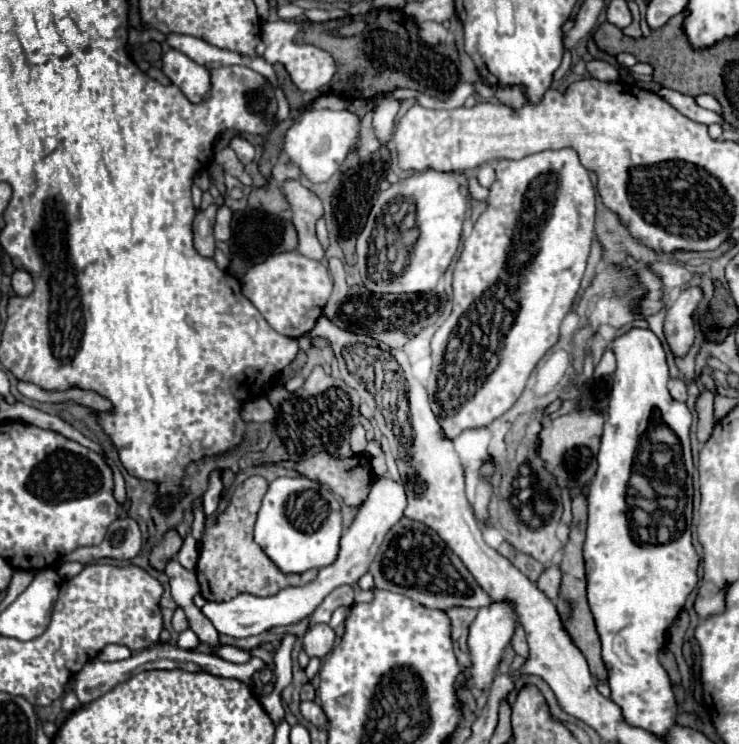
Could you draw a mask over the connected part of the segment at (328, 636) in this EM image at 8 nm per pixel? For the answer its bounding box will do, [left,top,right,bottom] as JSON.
[303,624,335,658]

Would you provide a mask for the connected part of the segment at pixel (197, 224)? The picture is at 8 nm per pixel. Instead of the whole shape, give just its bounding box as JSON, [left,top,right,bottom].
[193,206,217,256]

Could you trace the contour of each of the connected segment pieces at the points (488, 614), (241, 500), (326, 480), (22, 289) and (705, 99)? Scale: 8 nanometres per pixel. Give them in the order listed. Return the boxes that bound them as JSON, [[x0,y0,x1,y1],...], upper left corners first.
[[467,602,517,690],[197,476,317,602],[281,452,373,506],[11,270,33,296],[695,94,721,114]]

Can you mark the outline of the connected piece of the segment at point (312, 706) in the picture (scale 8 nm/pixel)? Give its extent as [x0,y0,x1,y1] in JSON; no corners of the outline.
[301,702,327,728]

